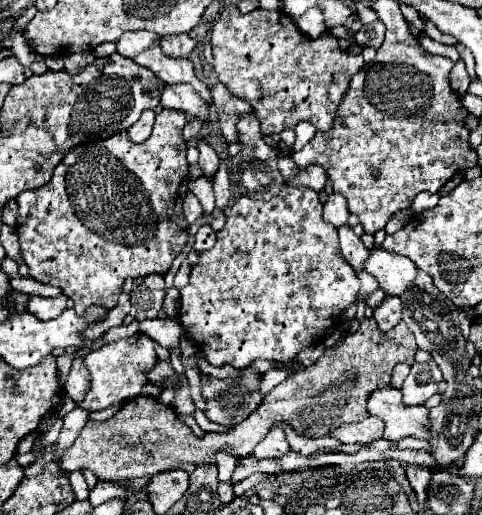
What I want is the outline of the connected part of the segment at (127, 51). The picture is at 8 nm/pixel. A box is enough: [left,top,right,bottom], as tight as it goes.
[117,31,161,59]

